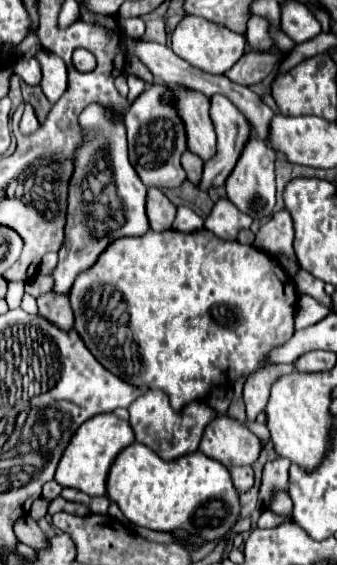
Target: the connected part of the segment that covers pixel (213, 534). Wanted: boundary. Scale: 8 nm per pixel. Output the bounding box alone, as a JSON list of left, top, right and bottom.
[106,442,240,542]

